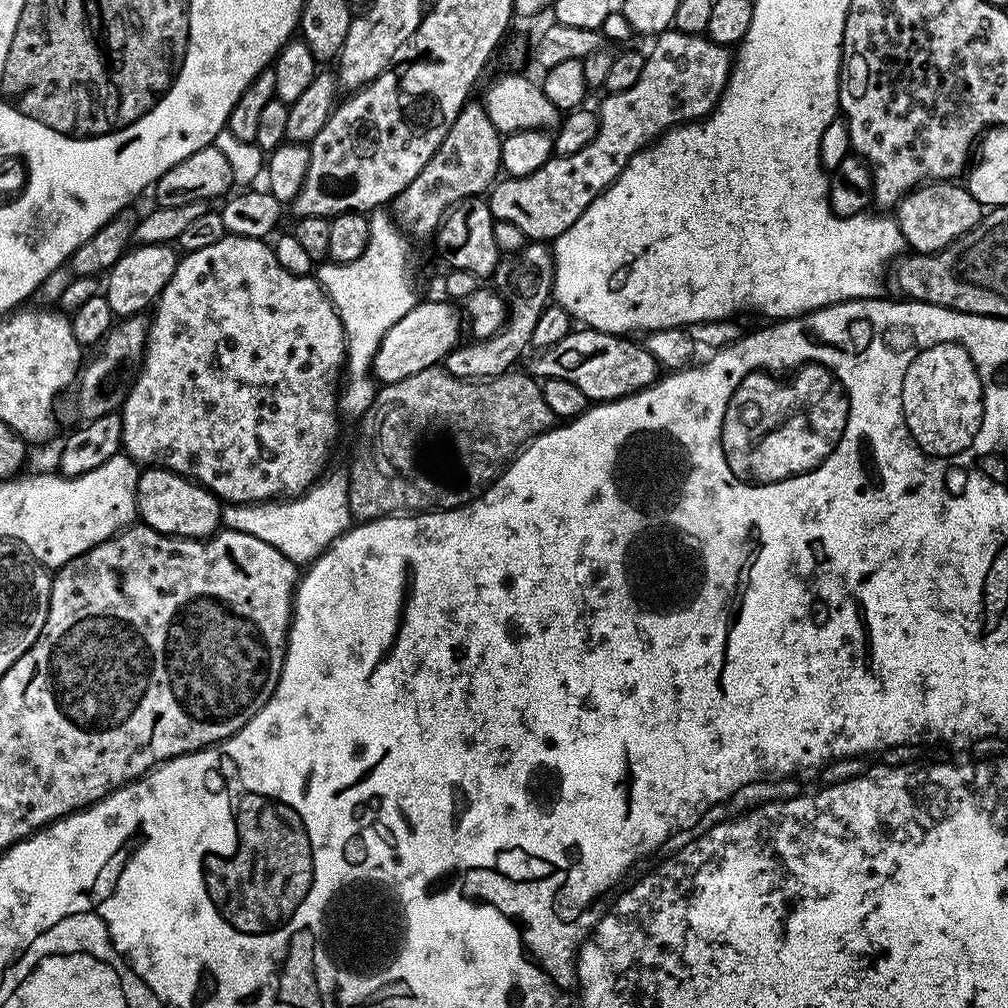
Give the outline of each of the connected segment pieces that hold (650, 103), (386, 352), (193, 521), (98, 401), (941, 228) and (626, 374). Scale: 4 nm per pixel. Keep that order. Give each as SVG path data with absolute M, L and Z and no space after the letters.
M675 30L661 32L655 37L653 44L656 45L653 46L652 53L649 51L644 61L642 78L638 78L638 82L634 82L630 90L609 92L603 97L605 100L598 107L600 128L590 143L578 150L578 154L553 155L551 160L538 166L534 174L497 179L486 196L493 221L511 222L518 226L518 230L522 230L522 234L529 241L551 242L566 230L570 230L574 222L578 222L586 206L590 206L594 198L598 198L611 186L618 174L622 174L630 158L634 158L634 154L638 154L641 148L647 148L652 141L660 139L669 128L674 128L677 124L690 124L693 120L705 119L715 112L716 103L728 85L733 53L725 45L709 40L707 35L695 36Z
M421 299L412 307L410 314L398 318L398 322L386 330L372 363L372 375L381 385L402 382L402 378L410 378L410 374L418 374L418 370L437 367L461 343L461 313L456 313L447 299L439 299Z
M148 466L141 471L136 487L136 510L139 519L149 528L158 530L167 536L184 536L188 540L203 540L211 537L222 524L222 501L209 488L197 484L187 476L180 476L171 472L169 468Z
M143 315L125 316L104 335L95 349L96 357L80 369L76 400L80 403L80 420L87 422L102 418L102 414L117 411L128 397L132 381L144 362L144 347L148 344L149 321Z
M937 180L925 182L901 198L894 209L894 219L902 230L904 243L913 253L940 252L978 223L982 206L960 182Z
M580 326L568 332L558 342L554 342L554 346L537 351L536 357L526 365L526 368L537 378L566 378L566 382L574 382L574 386L578 386L578 390L582 390L582 394L586 394L590 402L617 400L649 388L656 383L662 372L654 354L650 354L643 343L635 344L632 340L635 339L625 338L615 332L600 332L597 328Z

